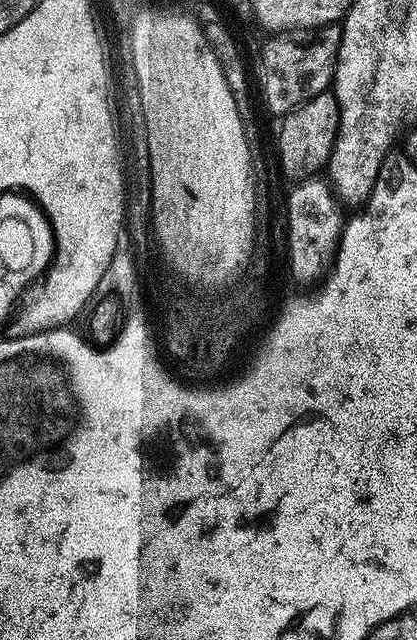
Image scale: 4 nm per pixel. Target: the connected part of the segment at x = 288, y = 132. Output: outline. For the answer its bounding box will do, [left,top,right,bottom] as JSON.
[274,90,340,180]

